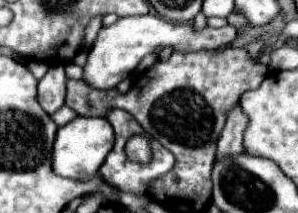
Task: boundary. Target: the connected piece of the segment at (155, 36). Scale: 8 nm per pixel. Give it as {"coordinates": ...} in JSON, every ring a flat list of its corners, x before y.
{"coordinates":[[130,16,130,18,118,18,108,28,102,28,98,32,98,38,94,46,90,48,88,62,84,66,84,80,90,86,96,86,100,90,116,88,130,72,136,70,140,60,148,54,154,54,158,48,172,48,174,52,200,52,200,50,216,50,220,46,230,44,236,38,236,30,232,26,224,28,204,28,196,30,192,24,176,24,168,22,160,16]]}

